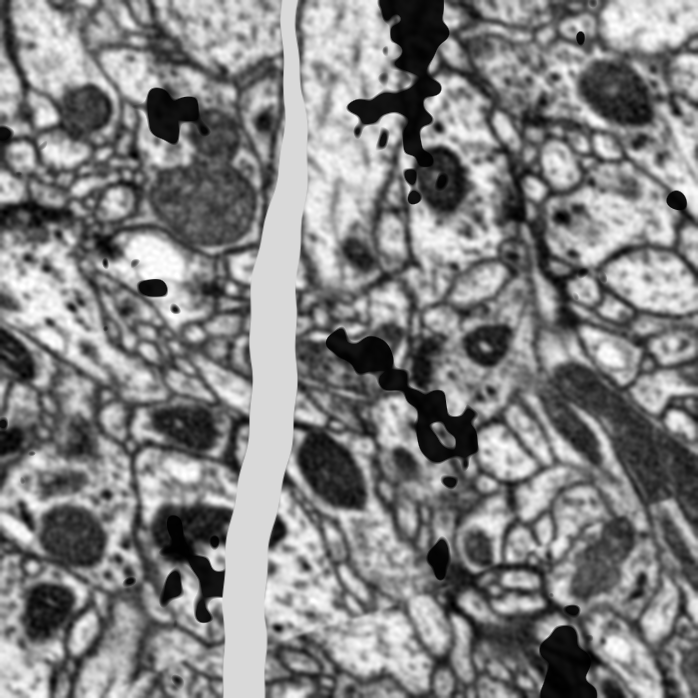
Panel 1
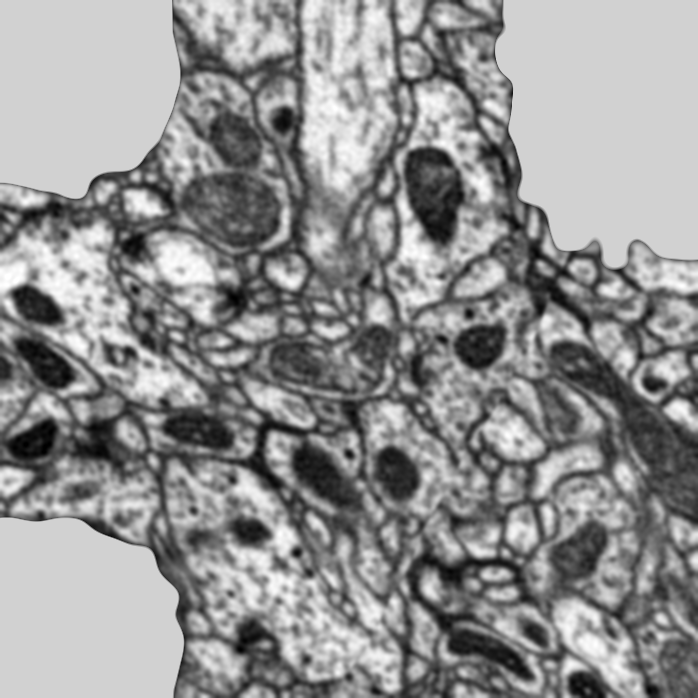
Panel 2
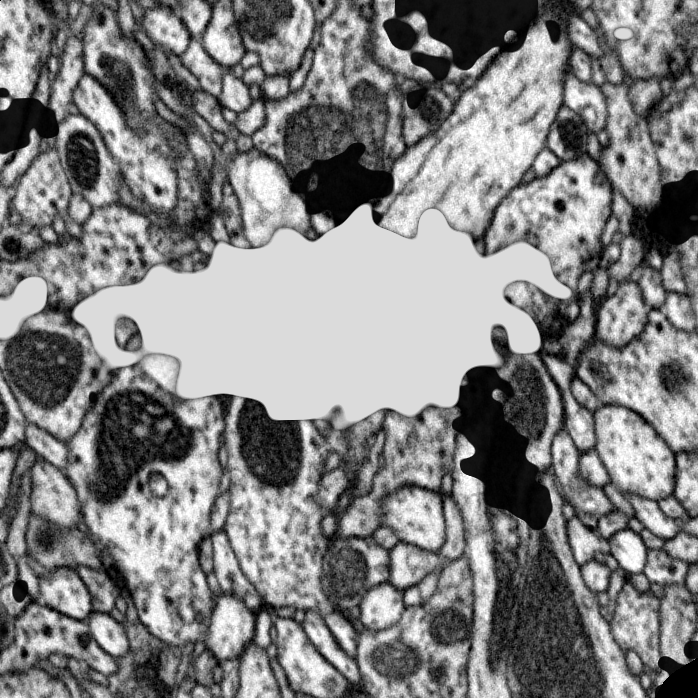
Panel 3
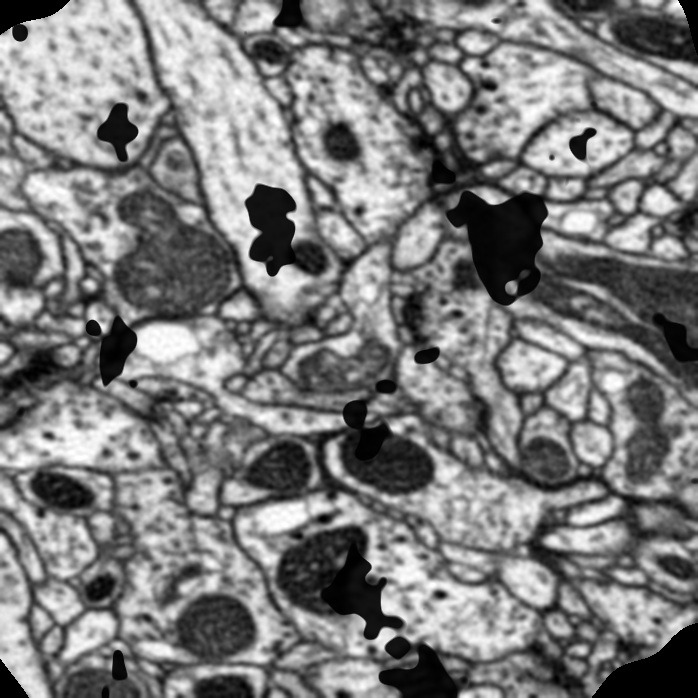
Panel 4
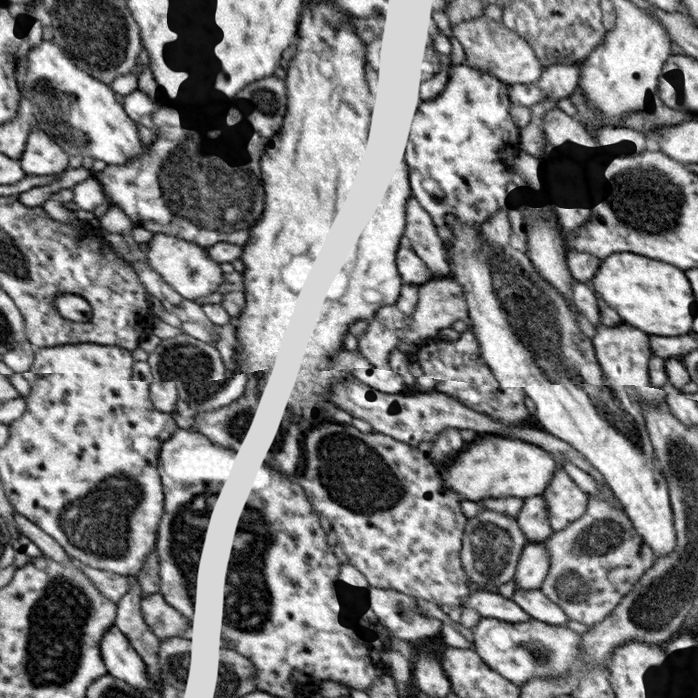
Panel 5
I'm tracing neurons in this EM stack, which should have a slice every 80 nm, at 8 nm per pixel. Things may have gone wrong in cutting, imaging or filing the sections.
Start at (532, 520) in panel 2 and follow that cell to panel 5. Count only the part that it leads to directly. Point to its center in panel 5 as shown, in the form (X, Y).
(534, 565)

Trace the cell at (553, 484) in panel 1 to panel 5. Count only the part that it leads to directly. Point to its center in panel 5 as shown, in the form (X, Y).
(533, 520)

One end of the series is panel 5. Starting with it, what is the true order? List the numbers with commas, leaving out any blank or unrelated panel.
5, 3, 4, 1, 2

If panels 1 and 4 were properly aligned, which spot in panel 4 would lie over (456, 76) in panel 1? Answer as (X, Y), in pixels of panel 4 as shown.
(309, 52)

